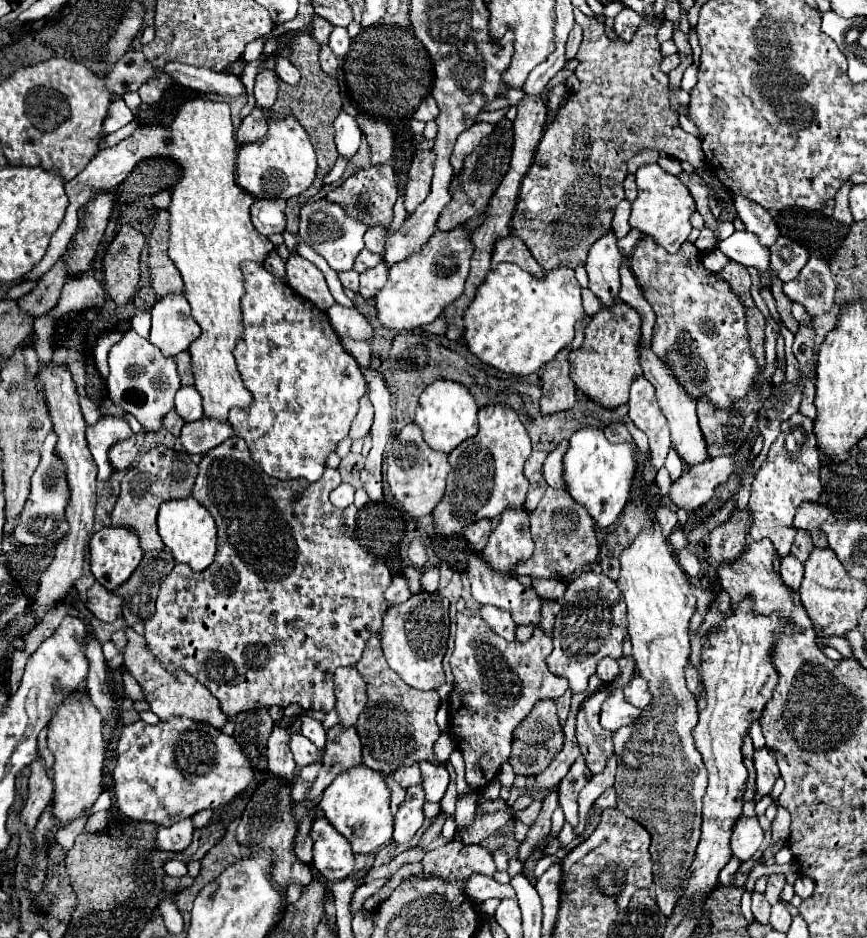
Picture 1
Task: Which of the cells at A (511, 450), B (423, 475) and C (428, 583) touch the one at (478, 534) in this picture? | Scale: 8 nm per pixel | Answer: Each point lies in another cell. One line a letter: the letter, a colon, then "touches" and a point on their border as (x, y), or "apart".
A: touches (474, 522)
B: apart
C: apart

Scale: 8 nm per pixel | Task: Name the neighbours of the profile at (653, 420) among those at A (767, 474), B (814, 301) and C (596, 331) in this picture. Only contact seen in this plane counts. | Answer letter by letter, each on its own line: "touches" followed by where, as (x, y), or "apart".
A: apart
B: apart
C: touches (629, 390)

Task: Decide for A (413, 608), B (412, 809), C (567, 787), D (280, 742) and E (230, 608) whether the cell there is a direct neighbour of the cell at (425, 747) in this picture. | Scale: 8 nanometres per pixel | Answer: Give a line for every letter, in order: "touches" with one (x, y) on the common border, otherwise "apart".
A: touches (396, 672)
B: apart
C: apart
D: apart
E: touches (365, 646)

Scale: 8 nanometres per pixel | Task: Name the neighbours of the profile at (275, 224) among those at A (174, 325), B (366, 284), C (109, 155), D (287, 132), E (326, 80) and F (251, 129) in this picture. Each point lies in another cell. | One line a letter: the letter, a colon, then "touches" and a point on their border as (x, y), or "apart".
A: apart
B: apart
C: touches (253, 223)
D: touches (271, 197)
E: touches (285, 215)
F: apart

